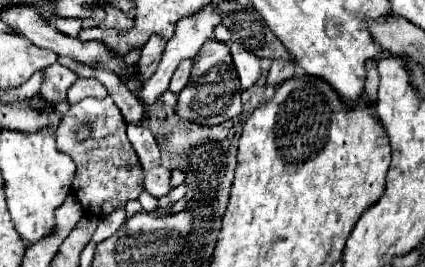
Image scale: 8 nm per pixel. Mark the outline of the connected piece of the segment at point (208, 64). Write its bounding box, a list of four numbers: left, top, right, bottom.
[175,40,241,126]

